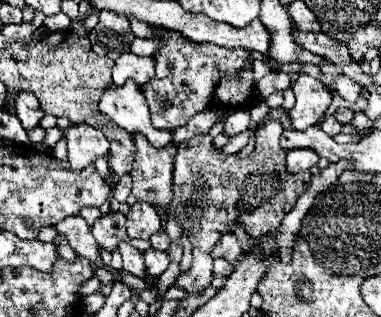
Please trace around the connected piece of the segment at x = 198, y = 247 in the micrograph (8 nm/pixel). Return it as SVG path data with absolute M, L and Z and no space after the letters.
M269 120L255 132L255 148L249 156L223 154L213 146L211 134L193 136L177 146L175 170L173 170L173 198L165 210L167 218L175 218L193 244L193 266L189 272L181 274L175 286L187 292L199 292L211 284L213 260L209 256L211 248L219 238L231 232L233 224L245 228L251 238L261 238L273 232L283 216L295 206L297 198L307 190L311 182L311 172L289 174L285 168L285 150L279 146L283 126L277 120Z

